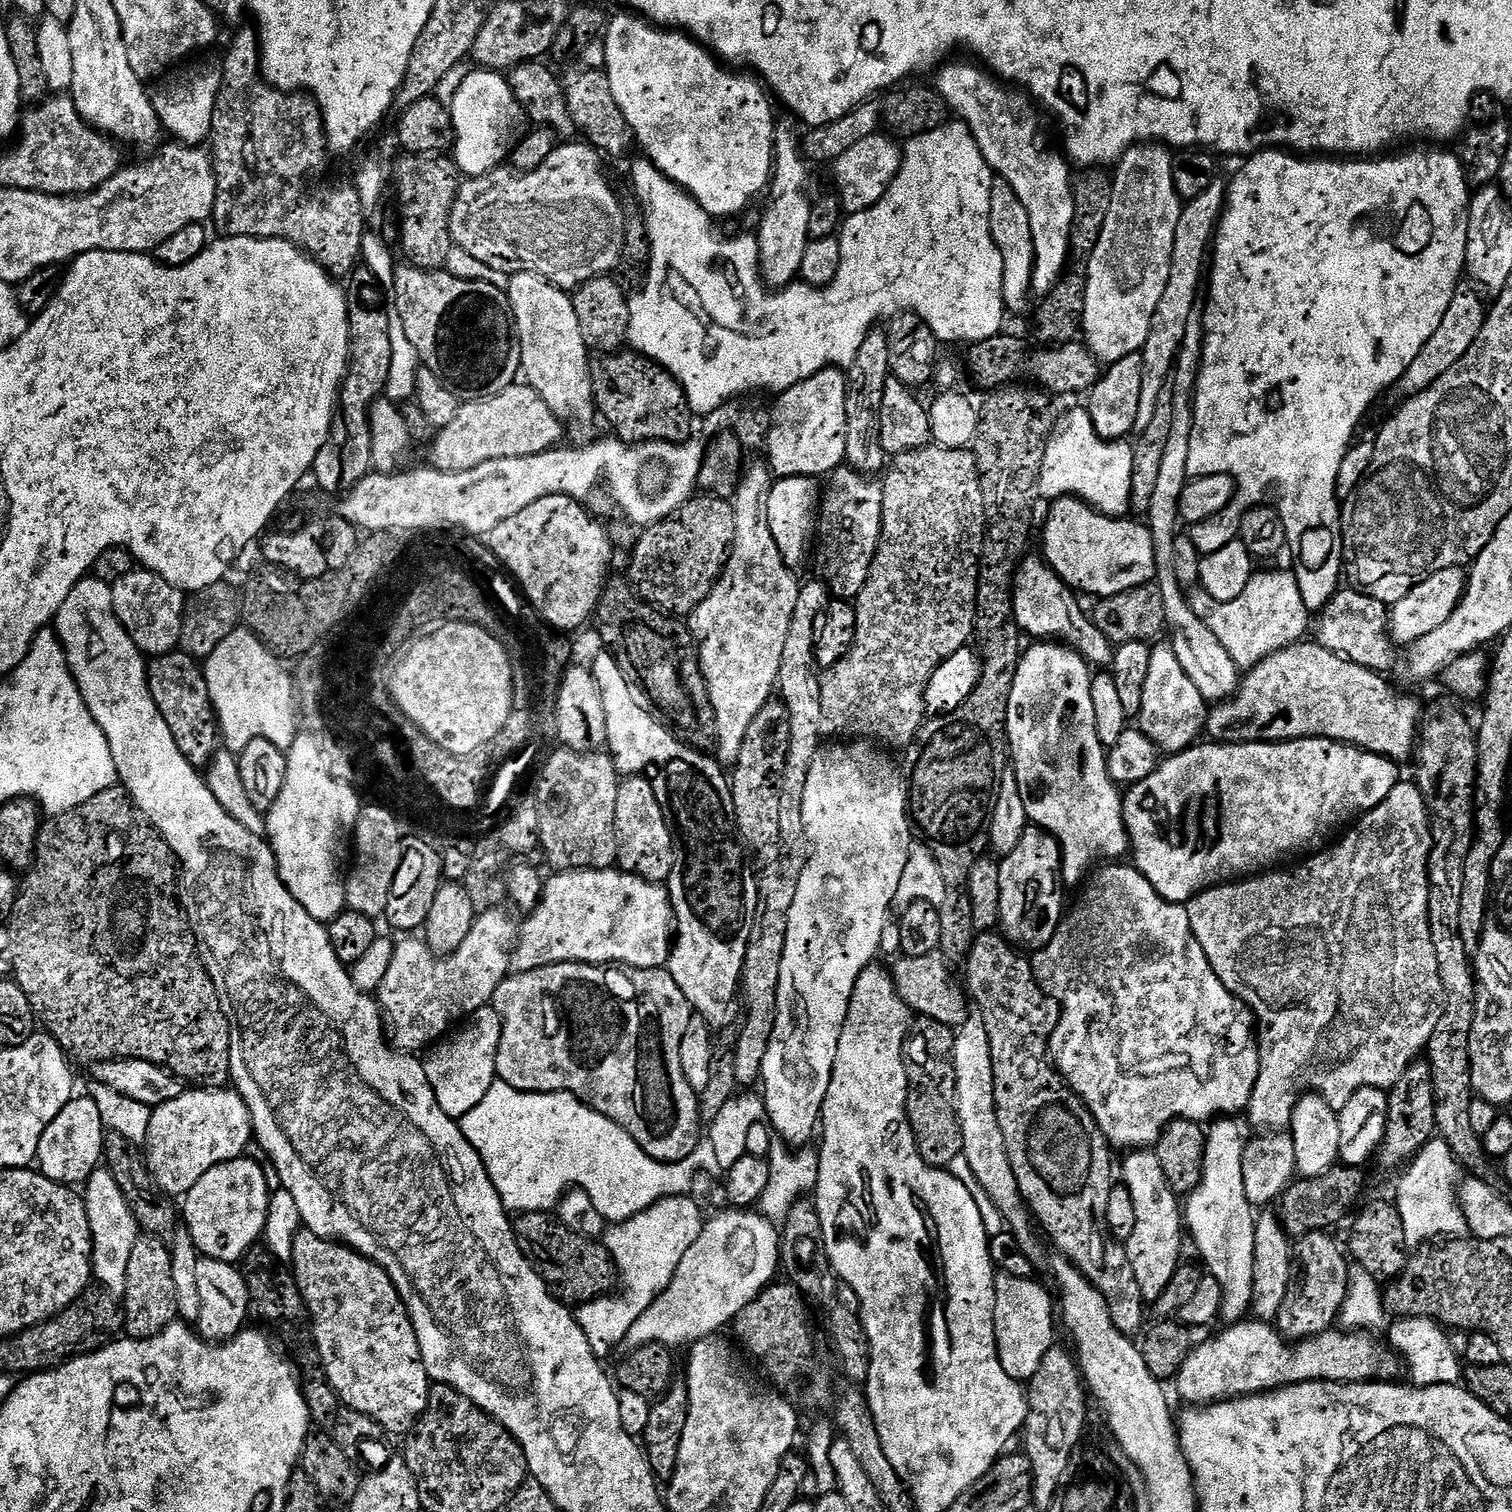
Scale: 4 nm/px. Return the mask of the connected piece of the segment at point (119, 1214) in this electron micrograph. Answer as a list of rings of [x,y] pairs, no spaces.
[[[97,1167],[96,1171],[90,1174],[84,1190],[82,1199],[88,1211],[88,1221],[92,1231],[92,1271],[95,1279],[107,1291],[122,1294],[126,1290],[126,1270],[130,1266],[130,1250],[134,1250],[134,1242],[136,1237],[141,1235],[142,1229],[137,1224],[133,1205],[128,1196],[123,1193],[115,1181],[114,1174],[107,1167]]]

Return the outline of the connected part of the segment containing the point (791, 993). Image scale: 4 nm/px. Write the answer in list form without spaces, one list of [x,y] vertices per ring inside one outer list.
[[[864,738],[842,743],[846,744],[820,748],[806,781],[802,822],[810,845],[808,864],[802,870],[794,904],[790,907],[781,960],[781,974],[787,980],[777,990],[777,1018],[761,1064],[767,1123],[772,1123],[776,1132],[791,1146],[807,1145],[812,1131],[815,1128],[817,1131],[821,1123],[824,1099],[830,1090],[838,1042],[848,1017],[856,979],[869,967],[868,963],[875,958],[884,940],[888,911],[896,904],[898,886],[914,843],[909,781],[900,777],[895,762],[882,749],[875,748],[872,745],[875,743]]]

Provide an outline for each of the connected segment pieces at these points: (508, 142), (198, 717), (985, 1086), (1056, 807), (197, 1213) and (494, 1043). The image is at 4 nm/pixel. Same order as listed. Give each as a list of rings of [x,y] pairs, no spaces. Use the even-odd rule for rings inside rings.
[[[475,70],[456,88],[450,102],[451,131],[456,131],[456,167],[465,177],[495,172],[509,159],[514,147],[512,135],[526,116],[516,100],[507,75],[491,70]]]
[[[180,651],[165,652],[147,661],[148,689],[156,708],[169,724],[172,736],[179,741],[182,754],[195,766],[207,766],[221,739],[216,709],[212,706],[203,667],[198,660],[196,664],[194,657]]]
[[[977,1008],[969,1011],[967,1020],[955,1033],[952,1064],[957,1070],[958,1117],[961,1119],[962,1136],[966,1139],[962,1160],[968,1163],[973,1178],[980,1183],[980,1188],[988,1195],[989,1202],[1004,1215],[1010,1232],[1020,1232],[1020,1239],[1014,1244],[1017,1249],[1028,1248],[1024,1260],[1029,1265],[1040,1264],[1044,1260],[1044,1248],[1036,1237],[1037,1229],[1026,1207],[1024,1196],[1020,1192],[1018,1178],[1014,1174],[1010,1154],[1006,1150],[1006,1138],[998,1122],[989,1030],[982,1012]]]
[[[1036,642],[1033,644],[1034,646],[1032,649],[1029,647],[1027,651],[1023,653],[1020,661],[1020,668],[1017,670],[1017,682],[1013,686],[1010,715],[1006,718],[1004,726],[1008,728],[1006,734],[1013,753],[1017,753],[1016,756],[1021,762],[1019,762],[1019,765],[1021,767],[1023,767],[1022,765],[1028,766],[1029,772],[1037,776],[1043,783],[1040,792],[1035,796],[1034,800],[1032,798],[1027,805],[1029,819],[1035,825],[1042,828],[1053,828],[1052,826],[1058,826],[1059,831],[1057,830],[1057,833],[1061,835],[1060,841],[1063,850],[1063,881],[1070,884],[1070,882],[1080,881],[1087,868],[1096,863],[1098,859],[1102,859],[1104,860],[1102,862],[1106,862],[1125,857],[1130,848],[1130,841],[1124,822],[1123,799],[1121,798],[1119,787],[1110,777],[1107,757],[1108,752],[1099,736],[1096,708],[1097,699],[1096,695],[1094,696],[1094,686],[1092,684],[1092,674],[1090,672],[1092,671],[1091,665],[1086,662],[1083,663],[1084,658],[1082,655],[1069,645],[1060,642]],[[1078,663],[1082,663],[1083,665],[1077,672],[1068,672],[1068,667],[1070,667],[1071,664]]]
[[[249,1158],[216,1164],[183,1197],[182,1220],[193,1236],[196,1249],[209,1260],[236,1264],[265,1235],[270,1187],[264,1172]]]
[[[485,1006],[449,1032],[452,1033],[449,1036],[447,1033],[427,1053],[429,1056],[423,1057],[423,1062],[438,1106],[442,1106],[448,1116],[459,1118],[478,1106],[478,1102],[482,1102],[484,1095],[497,1083],[496,1059],[500,1053],[500,1042],[504,1039],[504,1018],[495,1007]]]

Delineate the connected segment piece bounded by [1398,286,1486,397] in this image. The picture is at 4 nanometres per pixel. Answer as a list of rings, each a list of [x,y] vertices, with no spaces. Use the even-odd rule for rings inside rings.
[[[1467,286],[1457,288],[1454,298],[1450,298],[1450,306],[1446,306],[1446,314],[1442,314],[1442,322],[1438,322],[1438,330],[1430,334],[1430,342],[1426,342],[1418,358],[1410,362],[1406,374],[1400,379],[1398,385],[1399,391],[1404,391],[1405,397],[1425,392],[1430,385],[1438,382],[1438,378],[1442,378],[1442,374],[1446,374],[1446,370],[1453,368],[1462,359],[1466,350],[1470,350],[1470,346],[1474,346],[1484,325],[1486,303],[1484,304],[1483,298],[1475,292],[1477,289],[1472,288],[1467,288]]]

